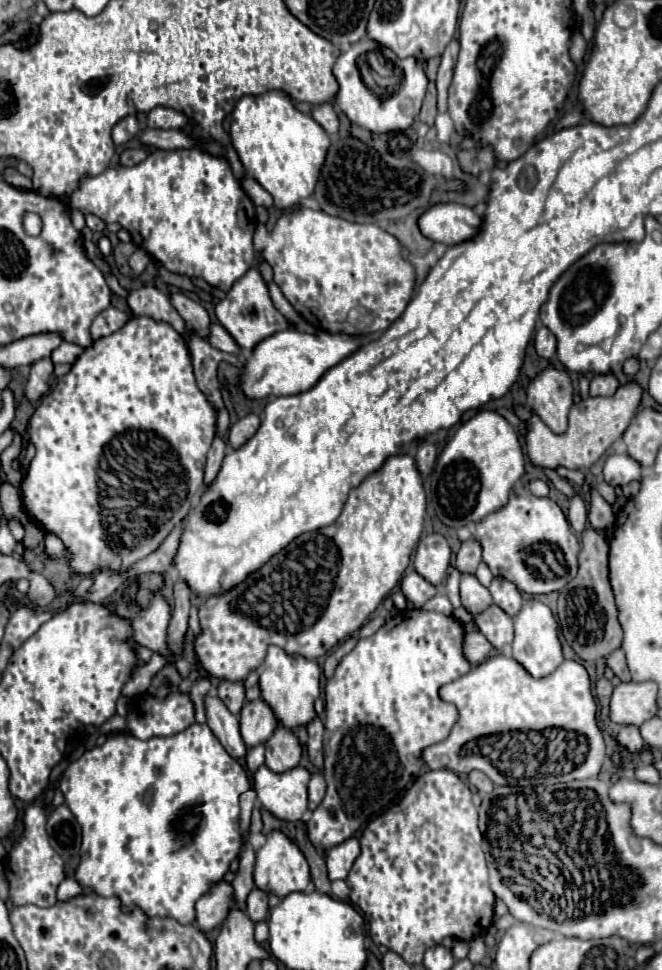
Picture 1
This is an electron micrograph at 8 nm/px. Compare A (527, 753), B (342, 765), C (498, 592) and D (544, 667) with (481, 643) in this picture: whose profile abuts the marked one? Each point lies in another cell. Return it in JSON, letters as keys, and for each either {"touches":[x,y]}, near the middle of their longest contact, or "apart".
{"A":{"touches":[484,659]},"B":{"touches":[465,654]},"C":"apart","D":"apart"}

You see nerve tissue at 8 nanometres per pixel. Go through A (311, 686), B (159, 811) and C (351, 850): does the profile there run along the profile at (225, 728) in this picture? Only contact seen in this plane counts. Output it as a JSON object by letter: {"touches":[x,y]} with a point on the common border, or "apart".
{"A":"apart","B":{"touches":[221,743]},"C":"apart"}

